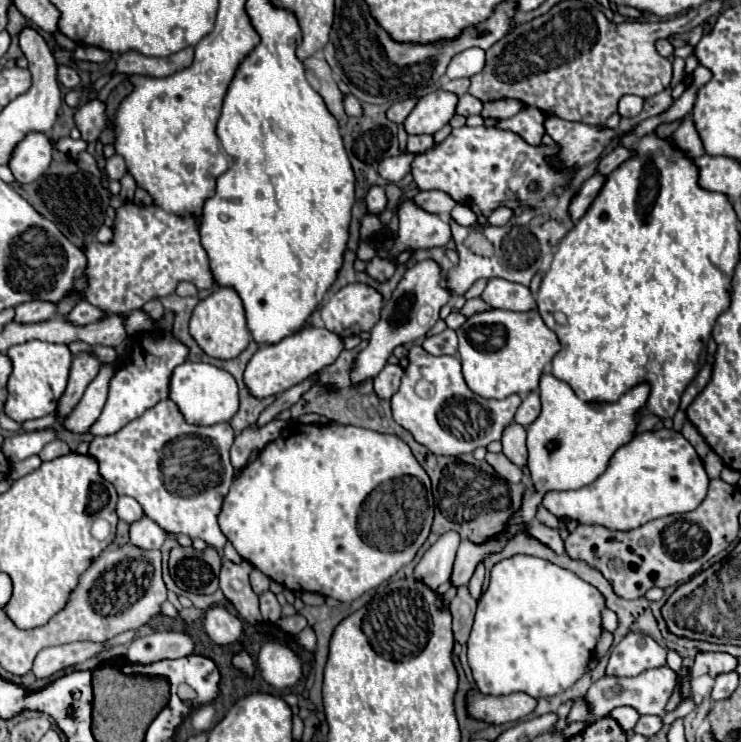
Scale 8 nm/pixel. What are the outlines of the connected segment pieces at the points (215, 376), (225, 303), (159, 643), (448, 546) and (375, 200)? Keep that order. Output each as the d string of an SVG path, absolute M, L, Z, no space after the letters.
M182 363L170 379L170 399L180 407L192 425L216 425L230 421L238 411L238 385L234 377L210 363Z
M220 287L204 301L200 301L190 319L190 333L206 355L216 359L238 357L250 343L250 331L246 325L246 315L240 295L232 287Z
M148 628L148 635L130 643L124 659L130 665L152 665L162 659L180 659L192 655L194 643L186 633L156 631Z
M456 531L440 535L440 539L422 555L420 563L416 565L416 579L424 579L424 583L428 583L428 587L432 589L438 589L442 583L446 583L452 575L458 545L460 535Z
M372 185L370 191L368 191L368 195L366 195L366 205L368 205L370 213L382 213L384 207L386 207L384 189L378 187L378 185Z

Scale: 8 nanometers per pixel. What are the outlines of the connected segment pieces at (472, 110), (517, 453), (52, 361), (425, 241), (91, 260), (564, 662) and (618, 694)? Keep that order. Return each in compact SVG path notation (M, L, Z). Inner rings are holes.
M462 95L460 101L458 101L458 107L456 107L456 115L462 115L462 117L468 117L468 115L478 115L482 111L482 103L472 97L472 95Z
M512 421L502 435L502 445L504 445L504 455L508 455L508 459L512 459L512 463L516 463L518 467L526 465L526 429Z
M28 341L22 345L10 347L8 357L12 359L14 369L8 379L8 399L4 405L4 413L18 423L40 419L54 413L60 397L66 391L70 363L72 363L70 349L64 345L54 345L46 341Z
M412 199L400 203L398 207L398 239L390 249L390 261L404 249L430 249L442 247L450 241L450 225L440 221L438 215L432 215L418 207Z
M124 203L116 209L114 239L110 243L94 241L86 247L86 289L72 289L58 301L58 315L68 315L76 303L88 301L110 315L144 307L144 303L172 295L180 281L190 281L198 289L210 289L214 277L210 273L208 255L200 243L194 215L174 215L160 205Z
M516 555L512 559L504 559L492 569L488 591L478 601L474 627L468 639L468 663L478 691L496 697L522 691L536 699L566 691L586 671L592 651L600 639L602 609L604 599L598 589L574 573L538 557Z
M660 667L656 671L644 671L644 675L632 677L632 679L612 679L612 677L602 677L596 681L584 695L584 701L590 709L590 715L594 721L608 717L612 709L628 705L634 707L642 715L664 715L664 703L668 701L668 695L672 693L672 687L676 685L676 673L670 667Z

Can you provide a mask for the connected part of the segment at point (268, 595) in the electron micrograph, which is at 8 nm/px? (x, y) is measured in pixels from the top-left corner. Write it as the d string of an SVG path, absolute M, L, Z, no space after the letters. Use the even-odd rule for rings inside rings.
M272 591L260 593L260 611L264 621L276 623L280 619L280 603L276 601L276 595Z

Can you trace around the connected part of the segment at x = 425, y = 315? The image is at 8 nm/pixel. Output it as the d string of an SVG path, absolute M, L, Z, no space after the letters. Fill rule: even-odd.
M424 259L402 275L392 297L382 307L380 321L370 333L368 347L356 357L356 371L352 371L352 375L356 375L356 383L360 383L360 379L376 377L386 365L394 347L416 341L418 337L424 337L430 327L434 327L434 323L440 319L440 309L452 299L450 289L444 287L446 279L446 273L434 259Z

